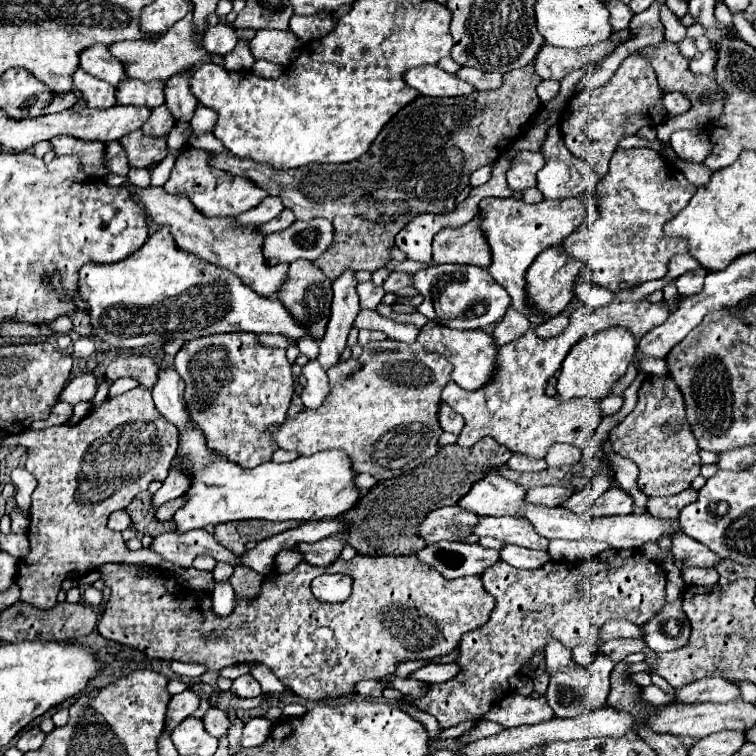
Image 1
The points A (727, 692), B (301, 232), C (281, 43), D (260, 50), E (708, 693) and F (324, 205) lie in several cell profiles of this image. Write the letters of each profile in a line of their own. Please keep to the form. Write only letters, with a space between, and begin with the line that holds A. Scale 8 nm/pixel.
A E
B
C D
F

